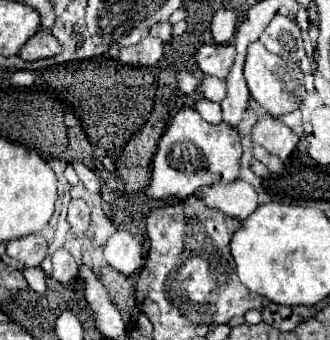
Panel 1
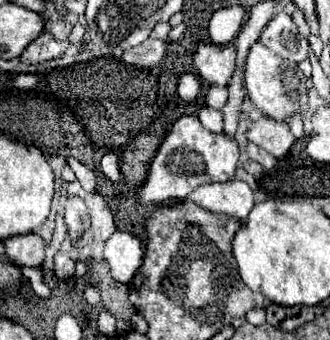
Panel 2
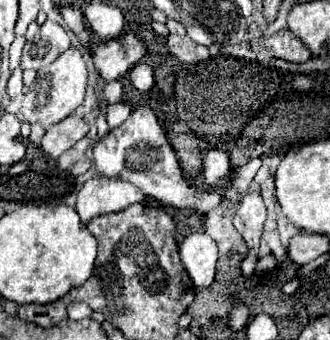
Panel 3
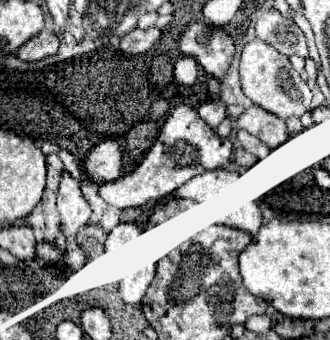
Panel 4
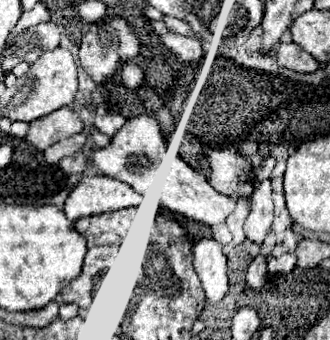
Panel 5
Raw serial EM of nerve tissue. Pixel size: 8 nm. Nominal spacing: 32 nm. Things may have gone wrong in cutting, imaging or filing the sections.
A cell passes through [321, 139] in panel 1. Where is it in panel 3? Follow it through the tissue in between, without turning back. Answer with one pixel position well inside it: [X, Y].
[3, 145]

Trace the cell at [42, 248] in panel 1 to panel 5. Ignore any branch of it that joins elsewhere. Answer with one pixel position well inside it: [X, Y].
[308, 252]

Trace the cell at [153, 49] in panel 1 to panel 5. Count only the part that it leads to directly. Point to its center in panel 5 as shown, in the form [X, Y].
[188, 49]

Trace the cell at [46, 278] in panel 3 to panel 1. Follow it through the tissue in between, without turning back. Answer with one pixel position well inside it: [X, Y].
[292, 255]

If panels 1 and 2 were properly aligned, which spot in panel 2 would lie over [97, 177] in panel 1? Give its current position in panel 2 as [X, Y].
[96, 177]

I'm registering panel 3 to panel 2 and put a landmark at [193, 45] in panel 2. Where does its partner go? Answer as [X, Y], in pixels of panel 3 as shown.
[139, 39]

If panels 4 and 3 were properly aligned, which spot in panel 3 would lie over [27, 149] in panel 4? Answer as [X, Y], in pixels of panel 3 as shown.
[293, 159]

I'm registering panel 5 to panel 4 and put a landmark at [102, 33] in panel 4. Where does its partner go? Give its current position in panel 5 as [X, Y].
[226, 42]

